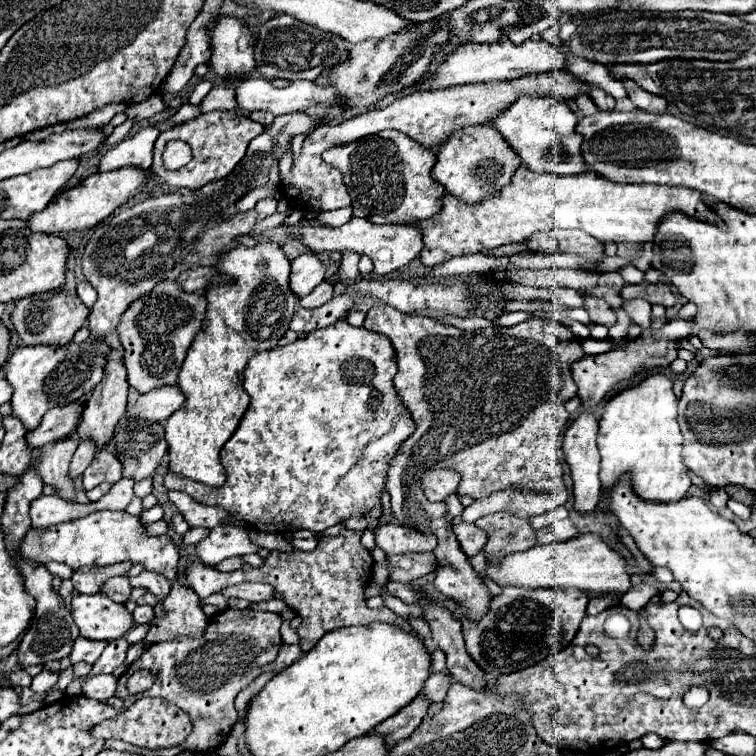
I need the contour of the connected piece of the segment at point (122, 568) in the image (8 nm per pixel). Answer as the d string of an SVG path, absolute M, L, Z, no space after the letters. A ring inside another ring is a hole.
M123 562L123 564L113 564L113 566L83 566L79 570L75 570L73 574L73 586L77 594L97 594L101 592L101 586L105 584L105 580L113 578L113 576L125 576L125 572L131 568L131 562Z

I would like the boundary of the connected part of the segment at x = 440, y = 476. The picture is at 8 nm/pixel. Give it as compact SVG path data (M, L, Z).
M431 468L431 470L423 472L423 476L421 476L423 492L425 492L427 500L431 500L431 502L441 502L449 494L457 492L459 480L461 480L459 474L449 468Z

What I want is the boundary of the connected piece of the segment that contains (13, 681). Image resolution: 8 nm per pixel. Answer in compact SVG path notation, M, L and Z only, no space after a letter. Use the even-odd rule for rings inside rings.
M15 670L15 672L11 672L9 676L7 676L7 680L9 680L9 684L11 686L15 686L15 688L27 688L27 686L31 686L31 676L25 672L25 670Z

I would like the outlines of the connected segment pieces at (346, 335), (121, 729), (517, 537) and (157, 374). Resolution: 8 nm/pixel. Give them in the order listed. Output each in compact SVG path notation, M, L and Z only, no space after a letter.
M339 318L337 322L333 322L327 328L313 330L305 338L299 338L293 344L255 354L245 368L245 390L251 396L251 404L249 404L243 420L239 422L239 428L235 430L235 434L229 438L229 442L221 450L221 464L227 472L225 486L207 488L199 482L189 482L183 476L175 476L175 474L167 472L167 476L165 476L167 490L187 492L201 504L225 508L229 514L233 514L237 520L247 522L251 528L261 530L261 532L273 532L273 534L287 534L287 532L295 532L301 528L307 528L313 532L323 532L329 526L335 526L337 522L341 522L349 516L361 516L363 510L371 510L373 506L379 504L379 496L385 490L385 476L387 476L387 468L389 468L387 464L399 450L399 444L403 440L407 440L407 436L411 436L411 432L415 430L415 422L411 420L411 414L407 412L407 408L403 408L403 402L399 400L399 394L395 392L395 386L393 386L395 372L397 372L397 362L395 362L393 344L383 334L375 334L363 326L361 328L351 326L345 318Z
M141 698L131 708L123 710L115 718L103 720L95 728L89 730L93 738L121 738L125 742L131 742L141 748L171 748L183 742L191 734L191 720L187 714L181 712L181 708L175 708L175 704L163 700L163 698Z
M509 512L489 514L479 518L475 524L489 534L485 552L487 560L499 560L511 552L529 550L535 546L535 530L529 526L527 520L521 520Z
M173 278L161 280L159 284L155 284L155 288L147 296L141 296L139 300L135 300L135 304L131 304L131 308L127 308L127 312L123 314L123 320L119 322L119 328L117 328L119 340L125 348L125 368L129 372L129 384L137 388L141 394L157 386L175 384L181 364L185 360L185 354L191 342L195 340L195 336L203 328L203 316L205 316L205 292L187 294L183 292L183 288L179 288L179 284L175 284Z

